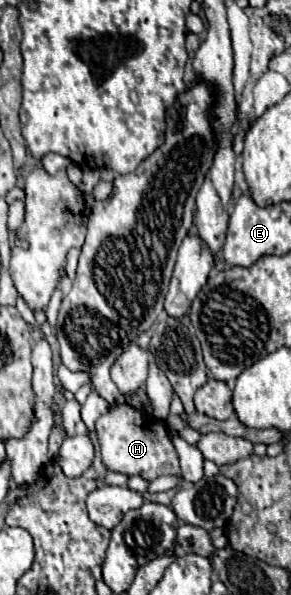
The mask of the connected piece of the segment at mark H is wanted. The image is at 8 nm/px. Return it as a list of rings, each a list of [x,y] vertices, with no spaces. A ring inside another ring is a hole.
[[[119,404],[97,418],[95,432],[101,446],[103,464],[107,466],[107,470],[131,476],[139,474],[149,482],[163,474],[179,474],[179,456],[171,442],[169,428],[165,426],[165,422],[145,412],[139,412],[129,404]]]

